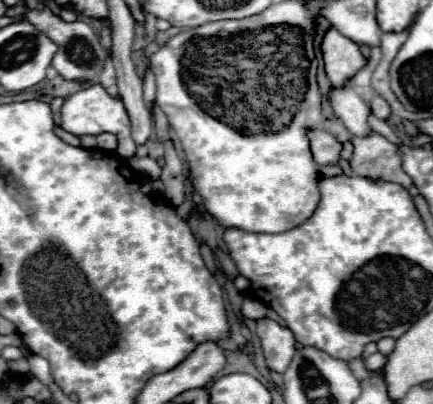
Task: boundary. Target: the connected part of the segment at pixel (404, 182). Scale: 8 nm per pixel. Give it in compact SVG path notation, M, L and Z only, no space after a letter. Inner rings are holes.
M371 132L367 136L353 136L353 156L351 156L351 168L359 176L367 178L381 178L387 182L401 184L403 188L411 188L411 178L401 168L401 156L395 144L391 144L387 138L383 138L377 132Z

